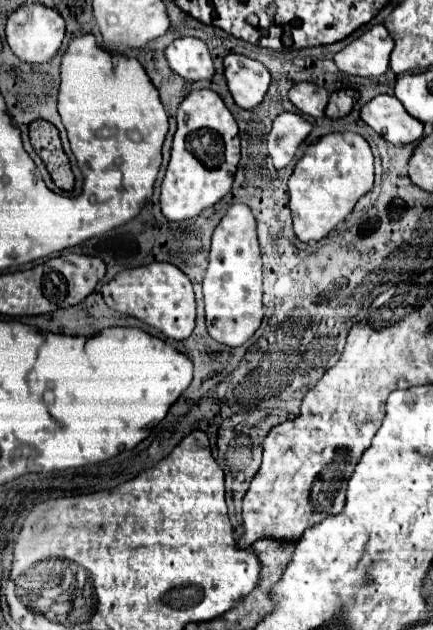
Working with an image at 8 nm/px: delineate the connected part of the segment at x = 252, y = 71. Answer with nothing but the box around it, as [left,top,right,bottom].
[223,53,271,109]

